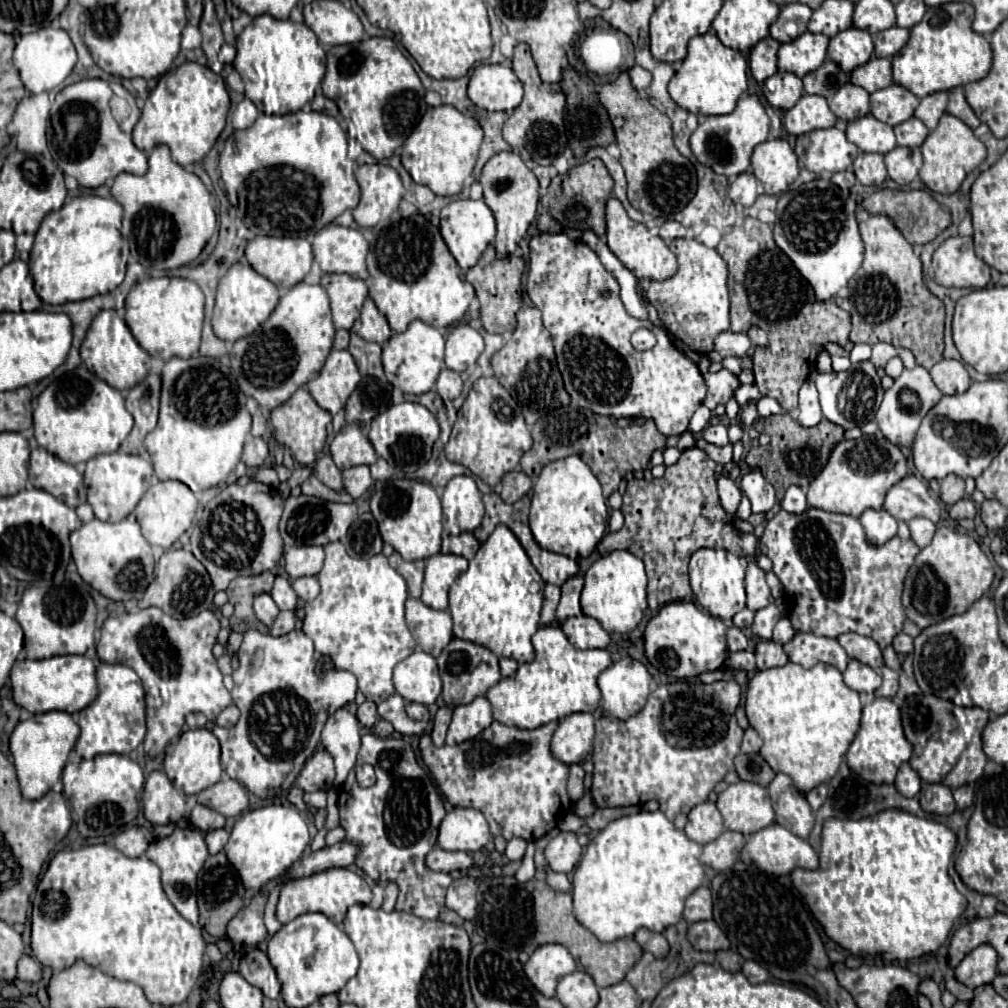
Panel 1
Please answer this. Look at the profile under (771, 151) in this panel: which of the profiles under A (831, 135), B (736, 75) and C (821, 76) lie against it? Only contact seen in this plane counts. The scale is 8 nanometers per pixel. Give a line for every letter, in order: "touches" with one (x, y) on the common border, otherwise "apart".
A: touches (794, 150)
B: apart
C: apart

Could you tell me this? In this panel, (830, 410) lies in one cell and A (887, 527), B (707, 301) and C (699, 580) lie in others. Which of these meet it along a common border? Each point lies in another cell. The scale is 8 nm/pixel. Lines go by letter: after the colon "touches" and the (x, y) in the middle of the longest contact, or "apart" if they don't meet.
A: apart
B: apart
C: apart

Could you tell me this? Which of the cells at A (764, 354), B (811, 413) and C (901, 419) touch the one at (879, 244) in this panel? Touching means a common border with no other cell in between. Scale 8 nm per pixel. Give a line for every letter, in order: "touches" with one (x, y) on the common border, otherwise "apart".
A: touches (851, 325)
B: apart
C: touches (922, 366)

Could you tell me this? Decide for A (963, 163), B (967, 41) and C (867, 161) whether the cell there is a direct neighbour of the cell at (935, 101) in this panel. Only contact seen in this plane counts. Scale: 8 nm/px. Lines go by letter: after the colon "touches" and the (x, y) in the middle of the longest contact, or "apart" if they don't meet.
A: touches (938, 121)
B: touches (932, 93)
C: apart

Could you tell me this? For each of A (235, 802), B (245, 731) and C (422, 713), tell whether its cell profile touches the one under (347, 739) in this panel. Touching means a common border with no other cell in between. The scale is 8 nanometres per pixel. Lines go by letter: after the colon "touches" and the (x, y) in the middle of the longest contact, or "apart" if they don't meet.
A: apart
B: touches (326, 720)
C: apart

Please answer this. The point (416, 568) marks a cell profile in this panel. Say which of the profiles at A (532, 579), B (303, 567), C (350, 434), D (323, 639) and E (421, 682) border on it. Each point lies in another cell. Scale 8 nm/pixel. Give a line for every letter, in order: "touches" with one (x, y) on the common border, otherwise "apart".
A: apart
B: apart
C: apart
D: touches (399, 574)
E: apart

